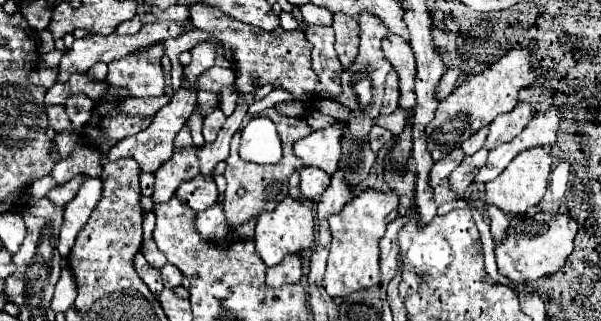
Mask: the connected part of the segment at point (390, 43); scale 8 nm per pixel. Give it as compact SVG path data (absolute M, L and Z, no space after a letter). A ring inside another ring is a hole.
M388 34L382 40L382 50L400 78L400 106L398 108L412 110L416 106L414 52L412 52L410 44L402 36L396 36L396 34Z

